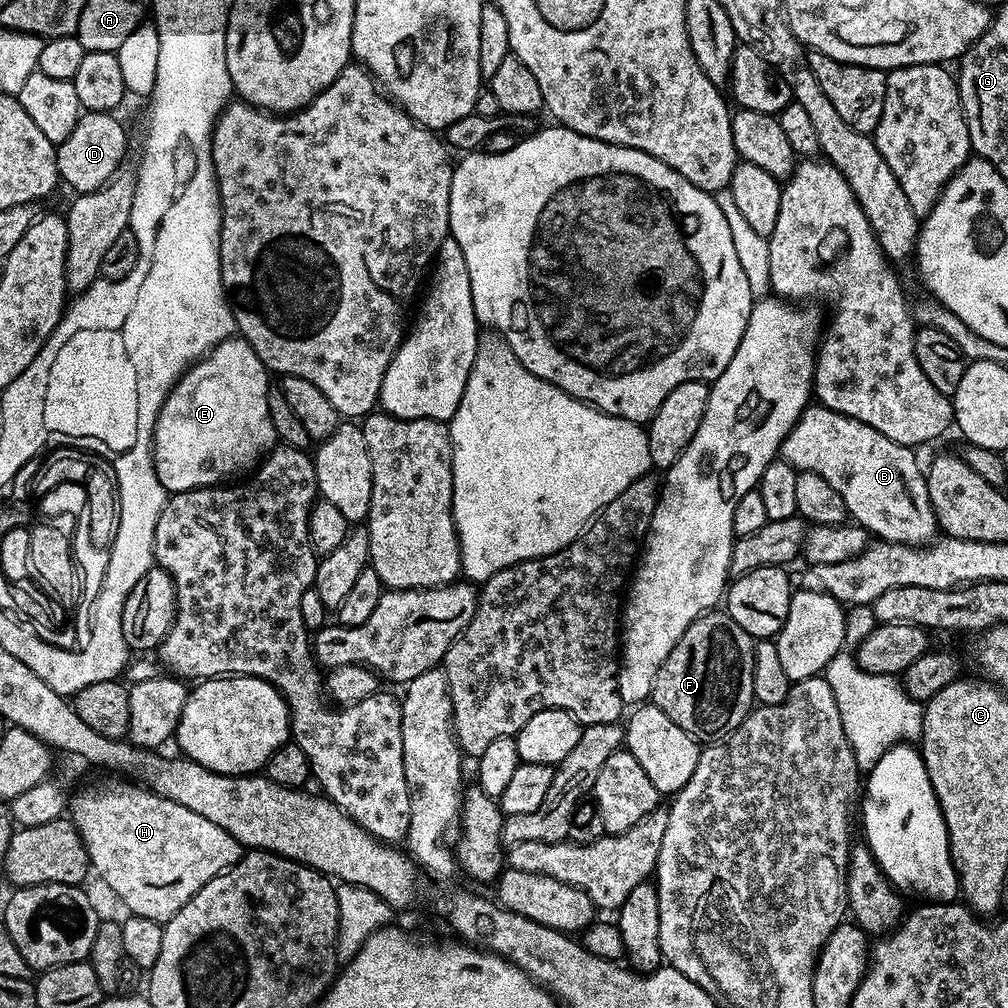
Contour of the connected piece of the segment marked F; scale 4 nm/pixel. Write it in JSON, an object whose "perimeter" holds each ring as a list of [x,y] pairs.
{"perimeter":[[[713,610],[705,612],[678,638],[674,650],[662,662],[658,678],[654,682],[651,703],[657,704],[682,730],[695,736],[700,742],[723,740],[748,717],[754,707],[754,638],[728,616],[727,611]]]}

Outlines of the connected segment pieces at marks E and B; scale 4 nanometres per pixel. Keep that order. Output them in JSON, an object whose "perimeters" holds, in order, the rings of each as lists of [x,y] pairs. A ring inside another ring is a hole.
{"perimeters":[[[[242,338],[224,340],[180,377],[164,399],[156,419],[156,435],[152,445],[154,470],[158,474],[158,482],[162,482],[168,493],[211,488],[239,477],[236,476],[239,472],[251,473],[272,451],[277,438],[268,409],[268,379],[268,369]]],[[[809,406],[780,443],[779,455],[797,473],[822,474],[822,478],[842,494],[849,517],[873,537],[890,544],[927,546],[937,539],[938,525],[930,502],[928,477],[912,452],[915,451],[909,445],[894,442],[886,438],[886,434],[878,434],[878,430],[874,430],[874,426],[866,426],[866,422],[858,422],[847,414],[838,414],[823,406]]]]}

